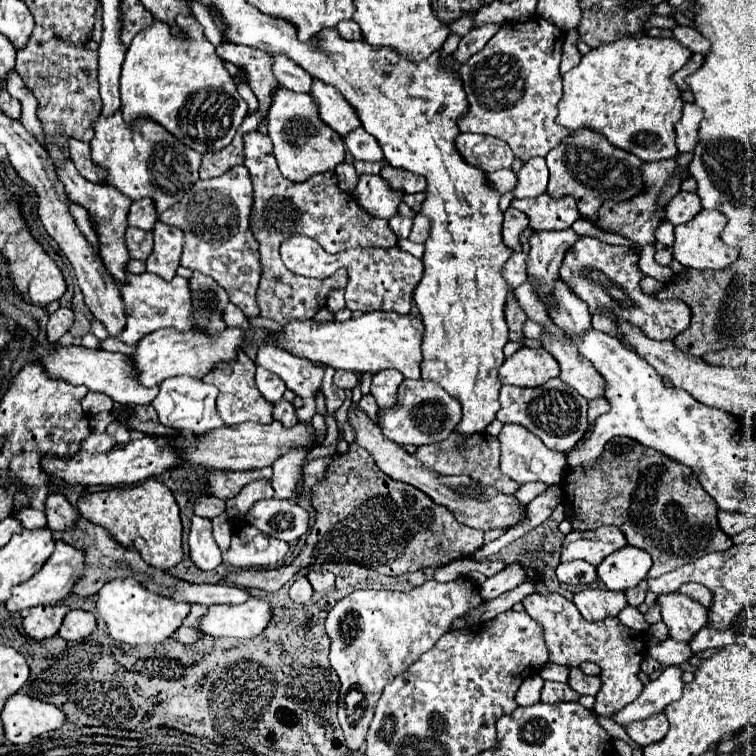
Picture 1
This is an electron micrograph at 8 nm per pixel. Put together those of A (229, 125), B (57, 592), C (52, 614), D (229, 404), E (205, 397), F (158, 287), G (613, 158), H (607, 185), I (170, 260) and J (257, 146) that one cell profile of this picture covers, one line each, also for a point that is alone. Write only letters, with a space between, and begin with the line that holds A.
A
B
C
D
E
F
G H
I
J

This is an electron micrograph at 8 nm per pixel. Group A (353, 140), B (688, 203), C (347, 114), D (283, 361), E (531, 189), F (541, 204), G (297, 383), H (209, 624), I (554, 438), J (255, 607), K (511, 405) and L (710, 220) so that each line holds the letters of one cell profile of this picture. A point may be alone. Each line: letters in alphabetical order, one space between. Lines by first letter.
A
B
C
D G
E
F
H J
I K
L

